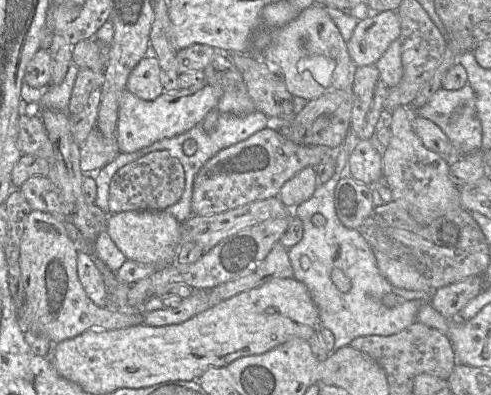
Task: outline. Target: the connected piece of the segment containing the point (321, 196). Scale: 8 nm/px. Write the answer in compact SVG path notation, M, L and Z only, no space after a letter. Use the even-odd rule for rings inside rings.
M349 132L343 144L333 149L336 156L334 175L325 183L317 185L312 197L293 209L294 215L303 223L303 237L288 249L293 278L303 283L318 308L320 324L331 330L335 336L334 350L362 336L395 335L417 321L418 310L423 302L429 303L431 292L412 291L391 285L380 273L374 251L359 230L345 227L336 214L334 190L343 174L350 175L349 155L359 140L353 132ZM315 214L325 217L323 226L315 226L312 217ZM333 269L342 270L351 281L348 292L337 289L331 279ZM394 293L405 300L394 307L385 306L382 298Z

